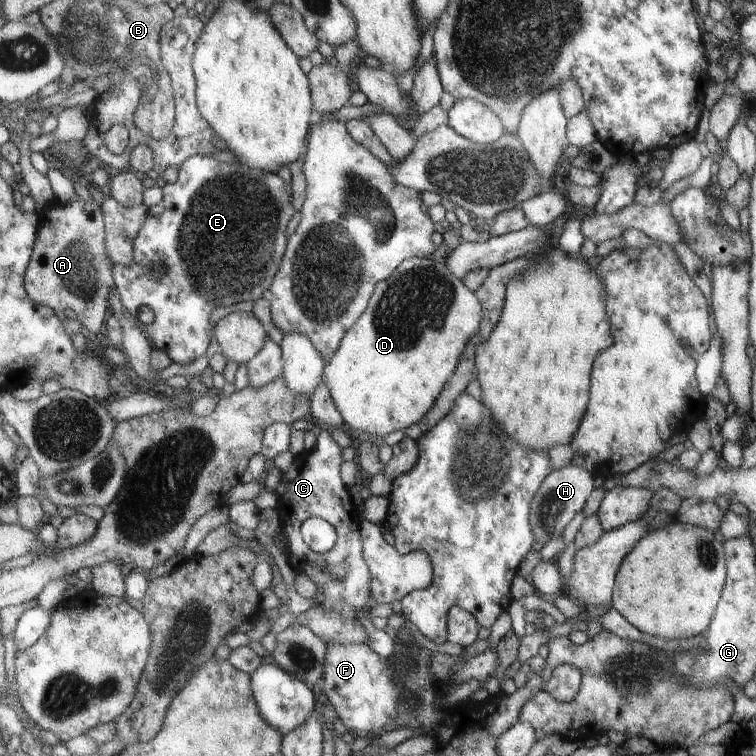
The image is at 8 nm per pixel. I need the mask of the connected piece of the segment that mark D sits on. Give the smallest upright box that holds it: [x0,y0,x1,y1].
[322,257,481,442]

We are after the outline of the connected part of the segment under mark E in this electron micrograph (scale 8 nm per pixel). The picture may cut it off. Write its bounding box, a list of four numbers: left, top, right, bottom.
[114,155,295,365]

